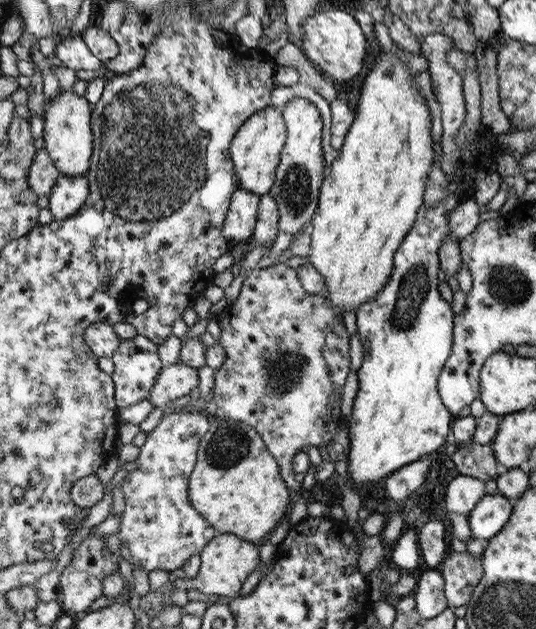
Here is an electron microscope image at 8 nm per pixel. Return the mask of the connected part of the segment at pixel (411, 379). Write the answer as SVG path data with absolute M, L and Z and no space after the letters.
M429 60L428 70L432 78L432 90L441 107L443 141L439 149L443 150L445 158L454 166L454 172L448 176L448 195L439 203L431 206L424 205L420 209L418 219L413 228L409 230L405 240L401 242L399 251L395 255L395 268L392 270L385 288L375 299L364 304L357 312L356 325L363 348L364 359L356 372L358 376L358 391L348 423L348 436L350 440L348 456L348 475L355 484L371 484L391 475L403 466L407 466L427 455L435 456L435 450L443 446L449 432L452 432L451 420L453 414L441 402L437 390L437 377L443 365L449 359L454 344L453 312L449 302L445 302L437 290L437 270L439 270L440 252L444 246L445 238L460 241L449 228L449 212L453 212L459 204L465 202L473 195L476 178L481 172L490 168L493 156L500 154L514 154L515 150L504 146L497 136L509 135L515 128L504 134L493 134L484 125L478 130L469 133L468 144L460 148L454 141L459 127L466 121L467 109L463 97L462 76L443 60Z

